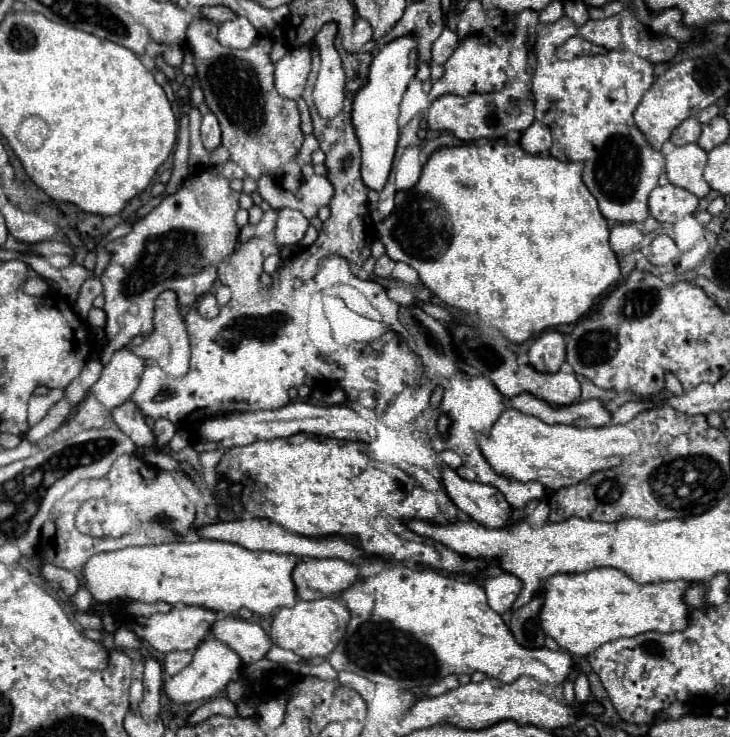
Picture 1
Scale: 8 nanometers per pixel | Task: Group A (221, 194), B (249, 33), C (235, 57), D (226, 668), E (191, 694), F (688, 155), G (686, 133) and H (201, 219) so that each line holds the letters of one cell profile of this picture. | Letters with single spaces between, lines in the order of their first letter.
A H
B
C
D E
F
G

